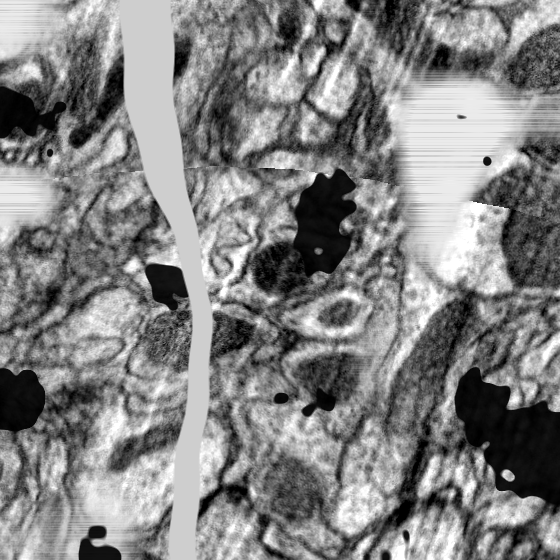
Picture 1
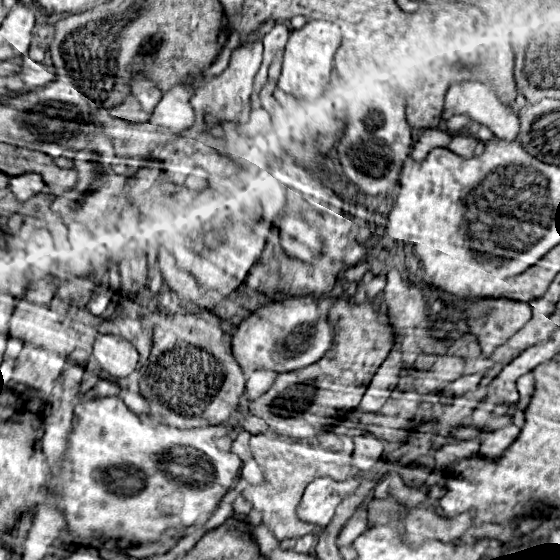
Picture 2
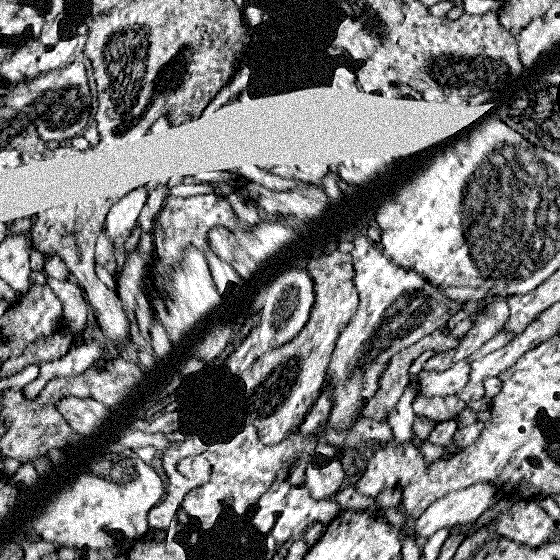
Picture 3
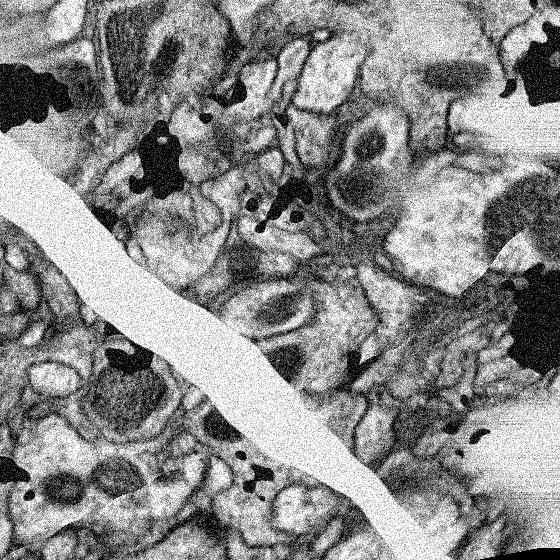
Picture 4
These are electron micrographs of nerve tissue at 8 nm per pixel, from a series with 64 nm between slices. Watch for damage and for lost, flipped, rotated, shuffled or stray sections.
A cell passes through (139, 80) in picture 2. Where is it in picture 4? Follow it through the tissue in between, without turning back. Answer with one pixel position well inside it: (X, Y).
(165, 107)

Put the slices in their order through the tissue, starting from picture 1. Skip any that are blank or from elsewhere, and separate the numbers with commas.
1, 3, 4, 2

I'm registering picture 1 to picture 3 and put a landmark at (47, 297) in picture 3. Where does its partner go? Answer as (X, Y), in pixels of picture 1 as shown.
(29, 265)

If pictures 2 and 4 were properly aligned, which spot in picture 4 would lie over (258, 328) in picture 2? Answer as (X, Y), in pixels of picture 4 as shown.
(234, 300)

